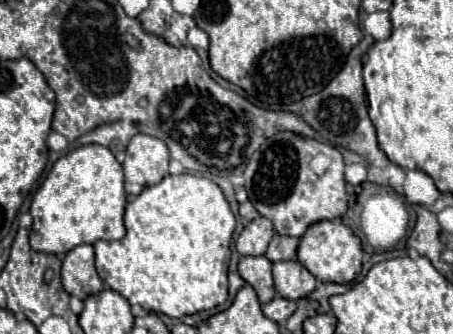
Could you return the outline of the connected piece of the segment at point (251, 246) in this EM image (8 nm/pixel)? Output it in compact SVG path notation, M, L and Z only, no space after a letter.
M259 216L253 222L249 222L243 232L239 234L235 246L241 256L261 256L267 252L267 246L273 236L273 224L271 220Z

